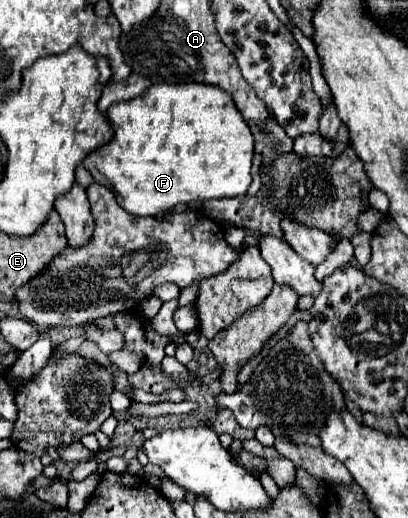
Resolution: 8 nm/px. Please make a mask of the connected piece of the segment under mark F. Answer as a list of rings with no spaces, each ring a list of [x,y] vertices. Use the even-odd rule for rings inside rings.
[[[195,83],[151,85],[139,97],[111,105],[109,125],[113,129],[113,139],[107,147],[91,153],[83,165],[91,171],[93,179],[111,189],[117,203],[133,215],[159,215],[179,203],[239,197],[245,195],[251,185],[253,133],[231,95],[219,87]]]

